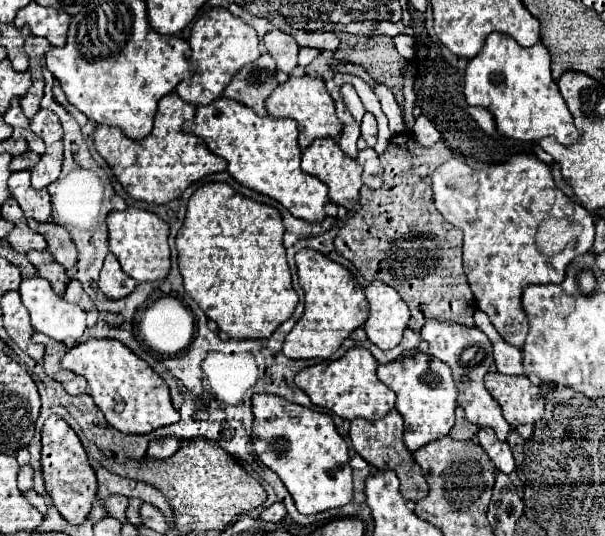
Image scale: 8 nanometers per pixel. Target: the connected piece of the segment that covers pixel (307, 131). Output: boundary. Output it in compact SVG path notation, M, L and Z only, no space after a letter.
M307 74L301 78L291 76L285 84L279 84L277 90L273 90L271 96L265 100L265 108L273 118L293 118L297 122L301 150L305 150L315 138L337 138L343 128L335 114L335 102L327 92L325 82L321 78L313 78Z

